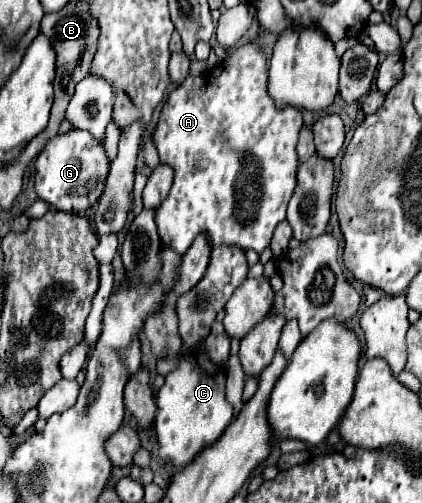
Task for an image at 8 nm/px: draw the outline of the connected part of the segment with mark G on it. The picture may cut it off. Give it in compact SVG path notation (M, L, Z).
M71 129L65 135L55 135L47 141L35 161L35 191L57 211L83 213L83 207L97 203L105 189L109 173L109 157L105 153L105 141L95 141L91 133Z

